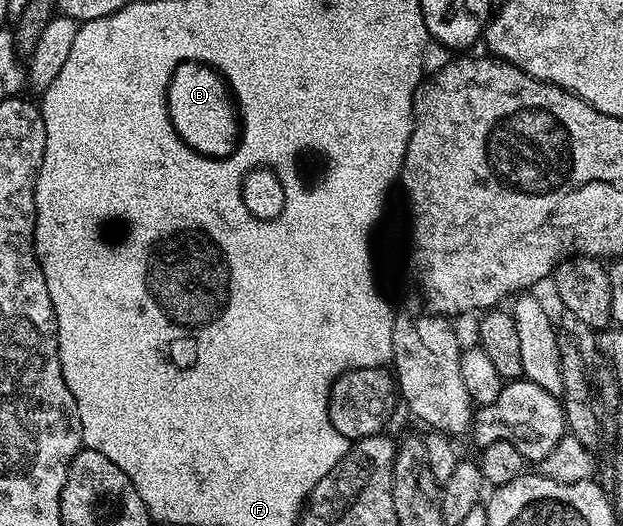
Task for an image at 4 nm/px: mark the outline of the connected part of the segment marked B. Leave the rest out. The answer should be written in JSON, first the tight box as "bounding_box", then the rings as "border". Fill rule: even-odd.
{"bounding_box":[169,62,239,158],"border":[[[181,62],[176,68],[174,68],[173,78],[169,81],[169,118],[173,121],[175,132],[182,138],[182,140],[193,150],[198,150],[199,153],[204,154],[206,158],[225,158],[237,149],[239,141],[239,110],[235,105],[235,99],[231,93],[231,87],[228,81],[226,81],[218,71],[214,70],[212,66],[205,65],[204,62]]]}

